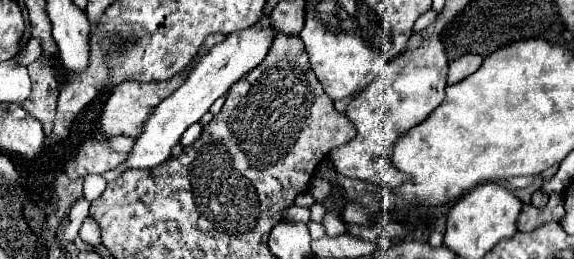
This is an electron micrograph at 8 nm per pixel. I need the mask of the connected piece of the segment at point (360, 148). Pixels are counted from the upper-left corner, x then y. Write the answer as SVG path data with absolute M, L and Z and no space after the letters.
M433 35L425 39L417 49L405 51L391 59L383 67L381 75L357 97L353 97L347 107L345 115L355 125L357 135L353 141L329 153L337 173L365 183L375 183L385 189L397 189L405 185L409 177L395 169L391 159L393 145L401 135L413 129L413 125L425 121L433 113L433 109L441 105L447 87L447 69L449 61L439 35Z

